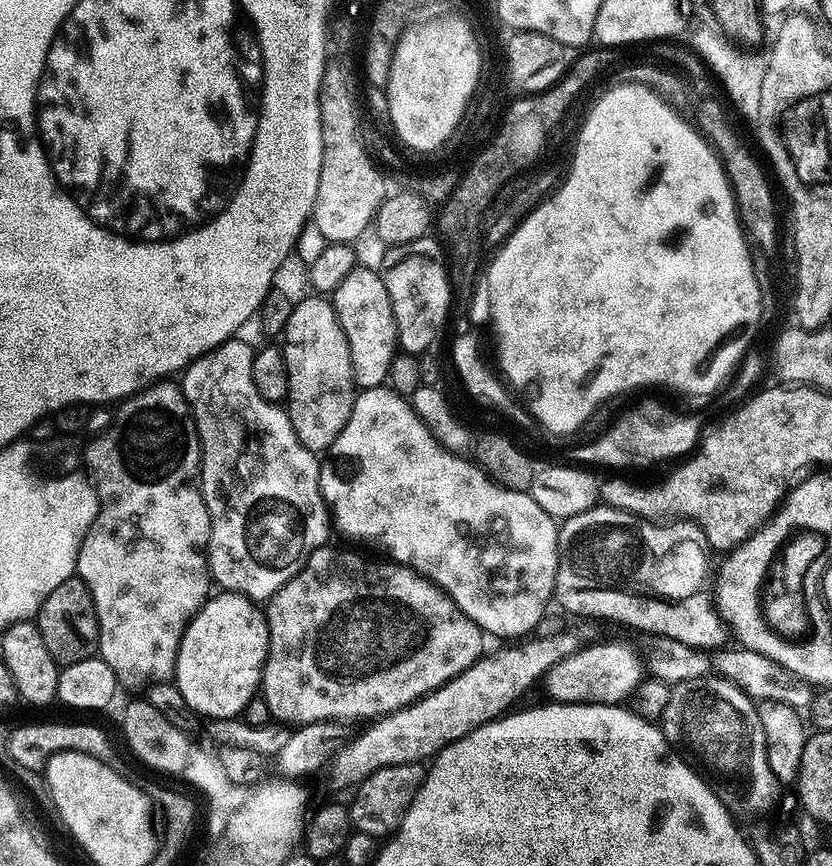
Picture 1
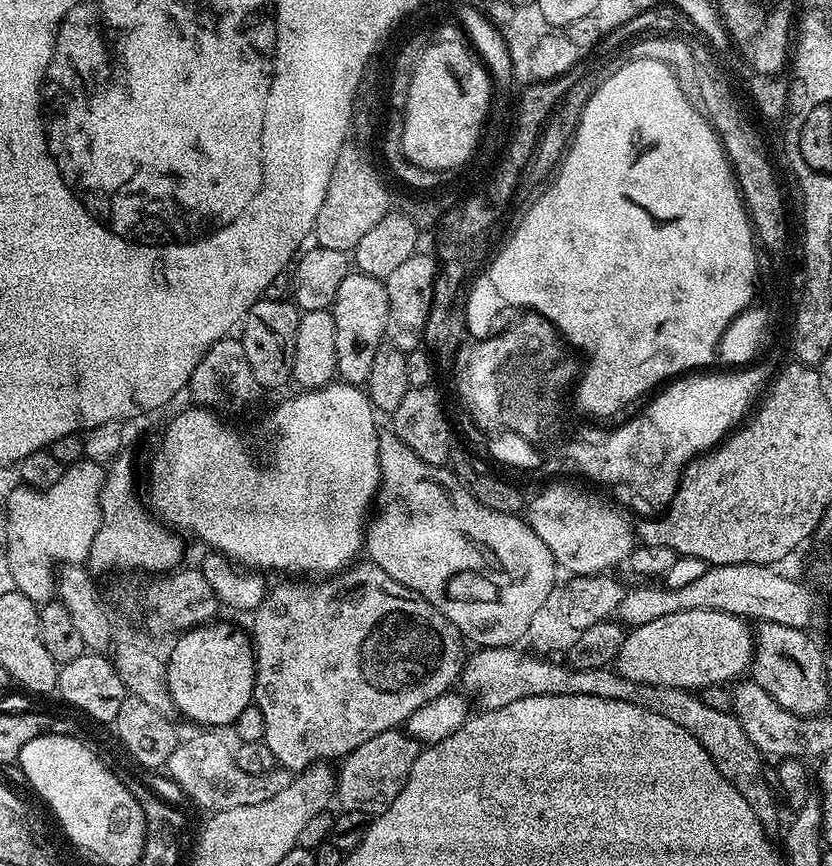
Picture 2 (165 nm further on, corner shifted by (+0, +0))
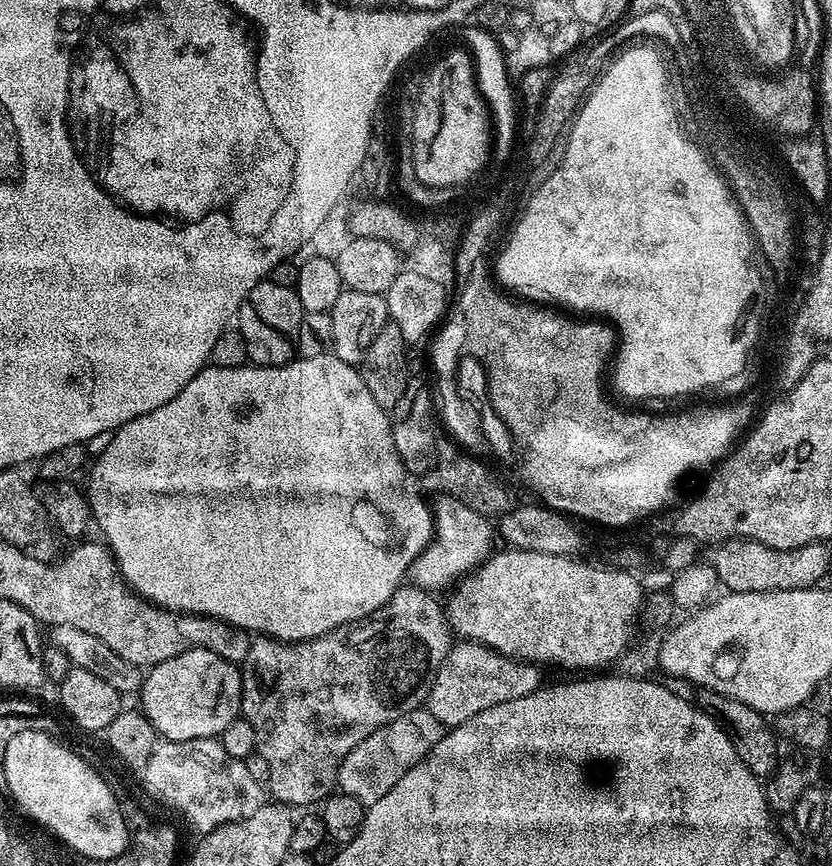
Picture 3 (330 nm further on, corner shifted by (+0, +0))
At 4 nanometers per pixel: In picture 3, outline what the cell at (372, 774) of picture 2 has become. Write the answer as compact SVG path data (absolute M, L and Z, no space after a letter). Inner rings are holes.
M424 706L394 718L394 722L386 722L386 726L374 730L370 738L362 738L362 742L358 742L358 746L346 754L336 775L339 791L350 794L350 798L358 798L358 802L365 806L378 802L378 798L387 794L394 787L394 782L406 774L406 770L418 766L418 762L422 762L422 758L426 758L426 754L438 746L445 731L444 725Z

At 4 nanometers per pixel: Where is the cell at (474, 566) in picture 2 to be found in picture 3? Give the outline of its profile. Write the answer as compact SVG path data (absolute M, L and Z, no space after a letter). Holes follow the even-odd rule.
M440 494L434 500L434 531L432 541L422 550L420 557L412 563L410 580L417 588L437 590L436 588L451 589L461 578L468 575L472 569L487 560L494 551L494 528L490 525L489 517L479 516L453 496Z

